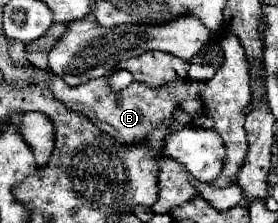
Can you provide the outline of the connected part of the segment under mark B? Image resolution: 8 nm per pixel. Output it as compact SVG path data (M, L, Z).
M224 33L218 45L222 47L226 61L210 81L196 83L190 79L184 79L184 81L178 79L172 83L164 83L160 87L148 87L146 83L134 81L126 89L114 91L110 89L108 77L98 77L84 85L70 87L62 79L52 75L50 91L66 109L88 117L92 123L96 123L96 127L100 127L104 133L114 137L118 143L144 141L146 135L154 131L156 127L160 127L162 121L172 119L172 109L176 105L186 109L186 113L192 117L194 127L214 129L224 139L226 151L228 151L226 167L222 171L222 179L218 179L218 183L214 185L228 187L236 179L242 167L242 161L246 157L246 151L248 151L248 141L246 141L246 131L244 131L244 109L250 103L250 71L248 71L248 63L242 51L242 43L238 43L234 35Z

